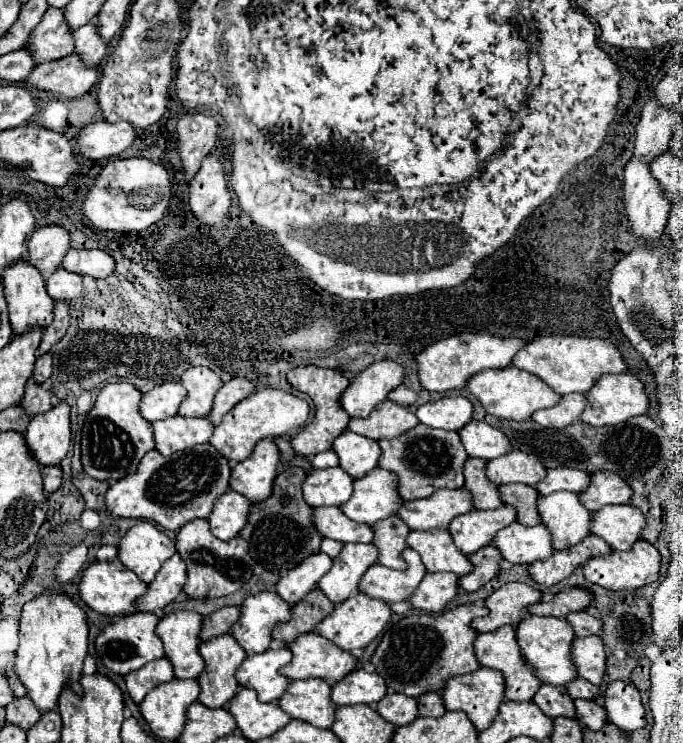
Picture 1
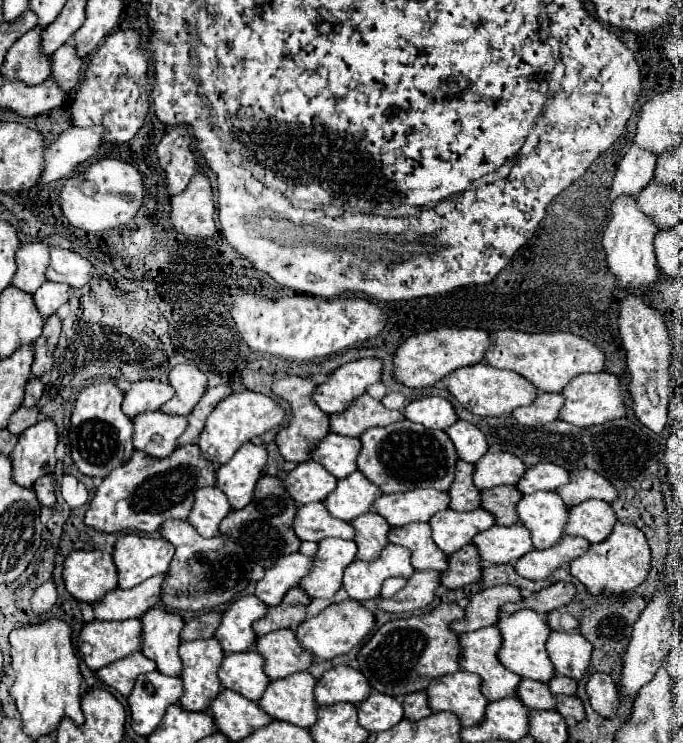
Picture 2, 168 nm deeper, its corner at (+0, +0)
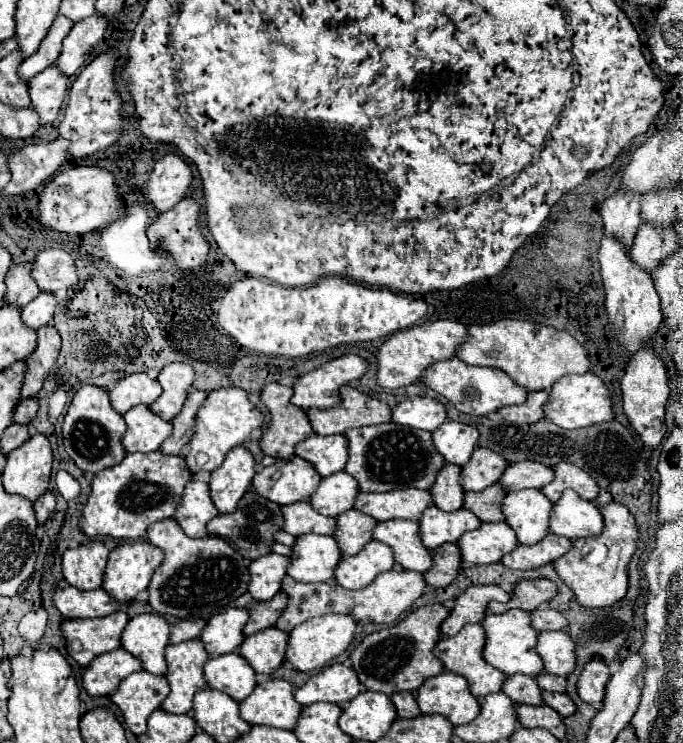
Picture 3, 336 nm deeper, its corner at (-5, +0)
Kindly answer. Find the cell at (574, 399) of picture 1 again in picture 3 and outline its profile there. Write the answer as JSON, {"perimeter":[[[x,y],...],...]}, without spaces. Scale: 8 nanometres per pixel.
{"perimeter":[[[529,391],[527,401],[521,405],[509,405],[499,409],[499,415],[509,423],[533,423],[541,421],[541,405],[545,405],[545,399],[549,395],[545,391]]]}

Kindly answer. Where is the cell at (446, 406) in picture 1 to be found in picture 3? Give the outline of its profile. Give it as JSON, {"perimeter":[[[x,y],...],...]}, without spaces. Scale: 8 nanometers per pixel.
{"perimeter":[[[413,397],[397,403],[391,409],[391,421],[411,429],[433,431],[447,419],[445,407],[431,397]]]}

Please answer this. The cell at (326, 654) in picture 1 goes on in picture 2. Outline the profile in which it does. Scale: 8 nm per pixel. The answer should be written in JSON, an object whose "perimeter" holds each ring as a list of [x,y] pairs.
{"perimeter":[[[278,629],[276,633],[258,637],[256,651],[264,655],[264,671],[270,679],[282,679],[298,671],[308,671],[314,663],[312,653],[298,643],[296,633],[292,629]]]}

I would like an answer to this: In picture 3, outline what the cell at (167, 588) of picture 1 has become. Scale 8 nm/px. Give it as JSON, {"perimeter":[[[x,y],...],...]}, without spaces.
{"perimeter":[[[71,585],[57,587],[53,591],[53,605],[67,619],[87,619],[87,617],[105,617],[109,613],[127,609],[127,605],[115,605],[115,601],[103,591],[81,591]]]}

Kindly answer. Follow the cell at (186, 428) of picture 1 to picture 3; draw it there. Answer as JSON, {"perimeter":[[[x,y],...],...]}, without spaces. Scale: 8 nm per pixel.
{"perimeter":[[[135,405],[123,415],[127,423],[127,431],[123,435],[125,453],[149,453],[161,447],[161,441],[169,437],[169,421],[161,421],[161,417],[149,413],[145,405]]]}

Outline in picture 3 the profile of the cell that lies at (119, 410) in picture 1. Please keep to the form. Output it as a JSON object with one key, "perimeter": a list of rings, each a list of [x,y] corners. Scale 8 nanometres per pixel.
{"perimeter":[[[83,385],[67,411],[67,421],[63,421],[63,447],[67,455],[75,461],[75,465],[81,471],[99,473],[105,467],[117,465],[125,457],[125,451],[121,449],[121,437],[125,433],[125,421],[121,421],[121,415],[111,409],[109,395],[105,389],[95,385]]]}

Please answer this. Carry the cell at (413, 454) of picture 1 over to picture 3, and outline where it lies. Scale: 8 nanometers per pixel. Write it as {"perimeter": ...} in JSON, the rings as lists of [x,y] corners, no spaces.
{"perimeter":[[[393,423],[369,425],[345,431],[349,459],[345,471],[353,475],[361,491],[393,491],[393,489],[429,489],[445,459],[433,449],[431,433],[417,431]]]}

